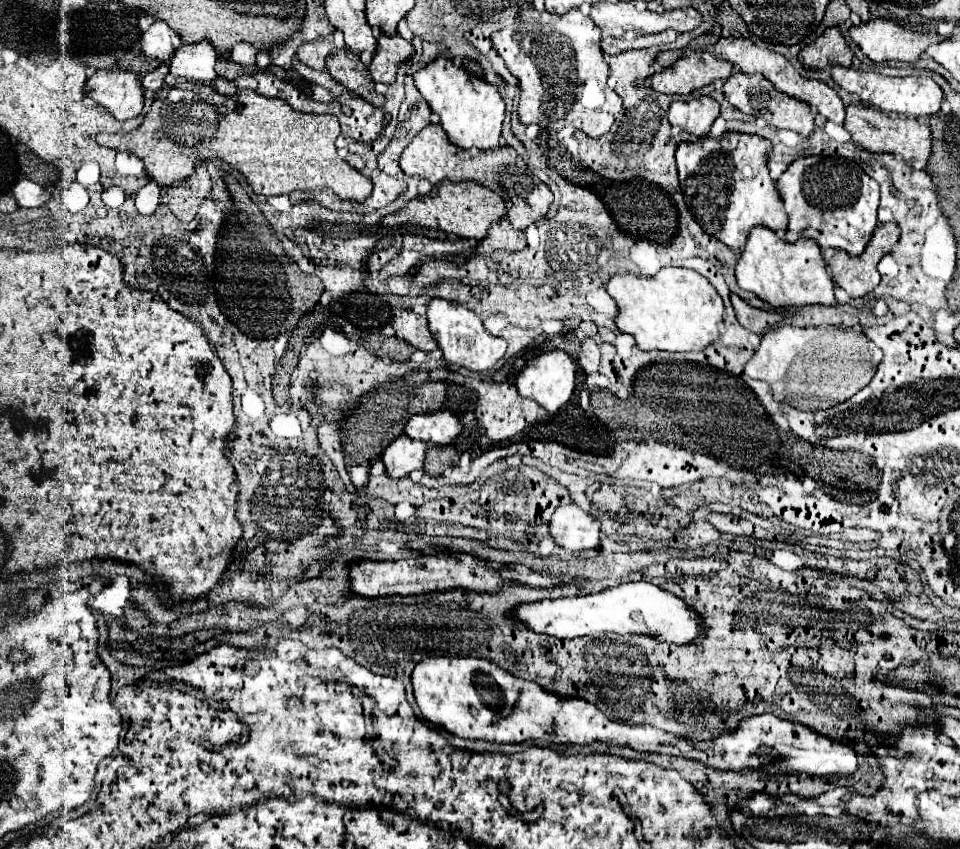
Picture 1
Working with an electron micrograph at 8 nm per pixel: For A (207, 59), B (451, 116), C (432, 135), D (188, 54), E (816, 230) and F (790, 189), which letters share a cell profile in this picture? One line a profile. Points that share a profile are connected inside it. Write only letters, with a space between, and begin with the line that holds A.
A D
B
C
E F

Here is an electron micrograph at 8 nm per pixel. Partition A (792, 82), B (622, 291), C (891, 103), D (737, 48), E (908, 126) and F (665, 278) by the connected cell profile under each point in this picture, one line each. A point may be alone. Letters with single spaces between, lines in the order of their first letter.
A D
B F
C
E

